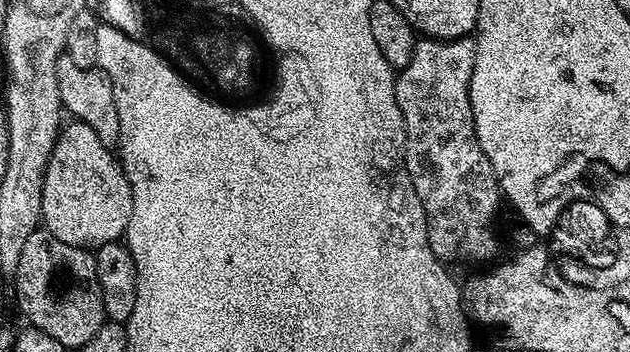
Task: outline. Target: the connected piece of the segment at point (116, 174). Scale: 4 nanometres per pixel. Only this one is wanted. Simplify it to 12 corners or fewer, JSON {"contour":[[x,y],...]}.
{"contour":[[89,125],[60,130],[42,226],[97,249],[126,236],[131,182]]}

